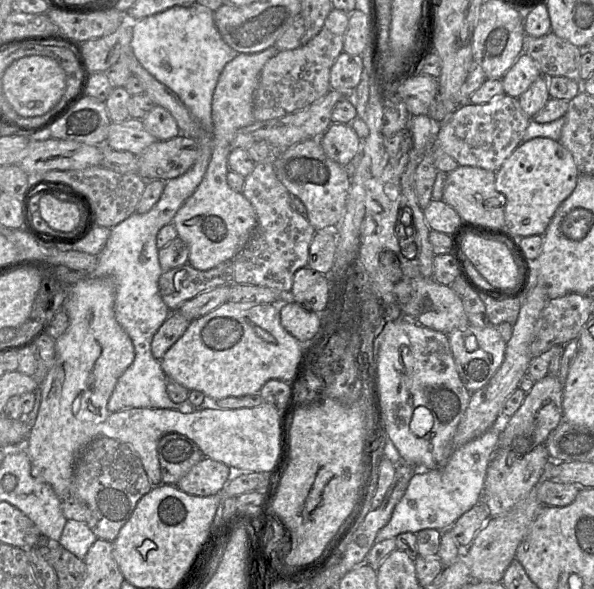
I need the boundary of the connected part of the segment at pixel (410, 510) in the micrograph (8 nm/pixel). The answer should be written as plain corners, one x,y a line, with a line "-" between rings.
498,415
493,426
484,434
455,449
446,465
441,469
416,468
416,473
411,478
402,499
394,508
390,521
378,532
375,543
396,538
406,532
417,534
425,529
444,531
449,529
464,513
479,503
482,500
489,463
497,450
499,434
505,427
506,420
500,420

